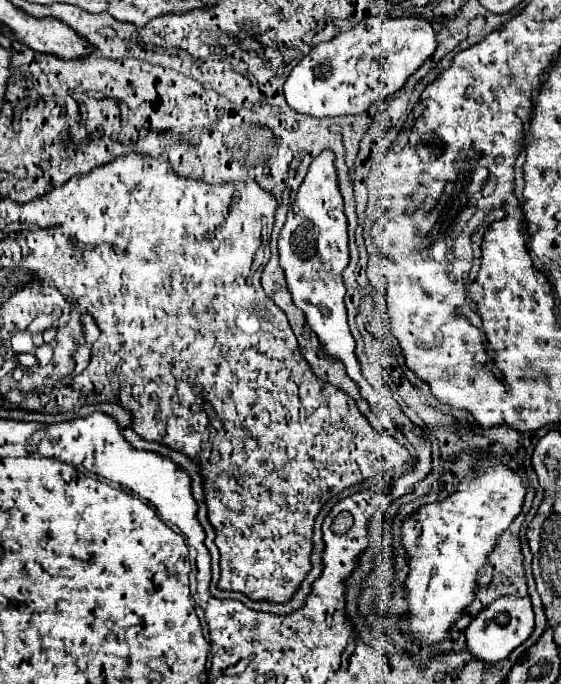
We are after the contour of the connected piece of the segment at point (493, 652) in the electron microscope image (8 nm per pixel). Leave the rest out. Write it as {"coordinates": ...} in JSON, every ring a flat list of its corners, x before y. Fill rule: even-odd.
{"coordinates":[[499,597,483,607,467,627,467,647,473,657,483,661,503,661,515,647,519,647,533,631,533,607,529,597]]}

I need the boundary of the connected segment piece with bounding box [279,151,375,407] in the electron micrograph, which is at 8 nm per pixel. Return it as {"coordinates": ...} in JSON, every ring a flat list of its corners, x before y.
{"coordinates":[[323,151,313,159,297,191,297,199,287,213,287,221,279,237,279,255,293,301,303,309,311,329,317,333,323,353,343,361,347,375,359,385,361,395,375,407,375,387,361,375,359,361,355,357,355,339,349,331,347,309,343,303,345,285,341,275,349,263,349,245,347,217,343,213,343,197,337,185,333,151]]}

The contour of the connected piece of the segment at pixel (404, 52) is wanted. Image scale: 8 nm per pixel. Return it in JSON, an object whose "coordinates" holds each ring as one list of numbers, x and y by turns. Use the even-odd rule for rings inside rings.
{"coordinates":[[367,17,331,41,315,45,287,77,285,99,297,113,313,117,325,117,325,103,341,103,339,113,343,115,363,113,381,97,399,91,435,47,435,31,423,17]]}

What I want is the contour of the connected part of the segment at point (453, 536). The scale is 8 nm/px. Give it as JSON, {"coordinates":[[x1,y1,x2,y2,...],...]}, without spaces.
{"coordinates":[[483,455,481,463,473,467,473,471,479,471,479,475,473,479,471,477,463,479,459,489,453,495,439,499,437,503,419,507,409,519,403,521,403,527,401,527,401,541,409,557,411,573,407,577,409,617,407,621,399,621,397,627,401,629,403,637,417,639,419,643,443,641,449,635,449,629,463,615,465,607,475,599,477,577,487,563,487,555,493,551,499,535,519,515,525,493,527,493,525,487,521,485,519,475,515,475,511,469,507,469,499,461,491,461,487,455]]}

